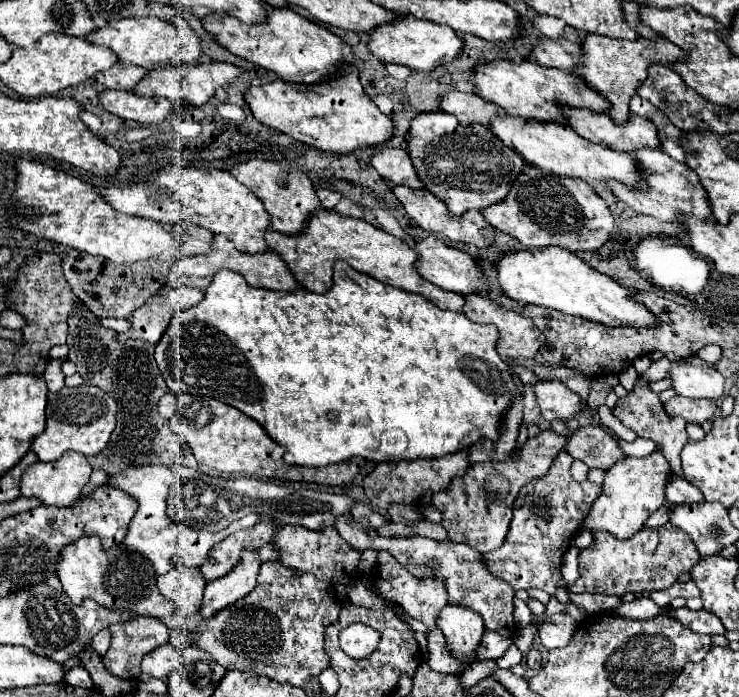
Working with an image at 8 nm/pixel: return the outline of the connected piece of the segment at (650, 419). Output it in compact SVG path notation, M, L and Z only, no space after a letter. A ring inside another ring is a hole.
M638 377L638 383L636 383L636 389L632 393L628 393L624 399L618 401L616 409L614 409L614 415L626 425L630 427L638 437L644 437L644 439L652 439L656 445L660 445L660 451L664 453L666 461L670 463L670 469L672 473L684 477L682 473L682 463L680 463L680 451L682 447L686 445L688 441L688 435L686 435L686 421L682 421L682 417L670 417L666 415L660 399L656 393L652 393L648 389L648 381Z

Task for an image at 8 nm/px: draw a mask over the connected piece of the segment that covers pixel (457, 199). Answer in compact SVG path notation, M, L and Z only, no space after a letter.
M444 111L414 117L408 153L426 189L442 199L456 217L470 209L482 211L500 203L510 193L516 175L520 175L524 167L524 159L514 153L514 149L506 147L488 127L474 125L466 129L454 115Z

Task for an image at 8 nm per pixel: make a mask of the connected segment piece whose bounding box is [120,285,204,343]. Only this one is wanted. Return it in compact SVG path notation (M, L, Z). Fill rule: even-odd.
M162 287L142 309L136 309L128 321L132 329L128 333L120 333L120 341L126 337L144 339L148 343L158 343L162 333L168 329L174 313L182 309L190 309L204 299L204 291L192 287Z

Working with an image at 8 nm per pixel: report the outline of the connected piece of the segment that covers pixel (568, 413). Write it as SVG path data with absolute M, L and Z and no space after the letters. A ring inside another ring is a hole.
M560 381L536 383L534 391L536 391L540 411L544 419L550 423L556 419L572 419L574 415L588 411L586 401L582 401L576 393L572 393Z

